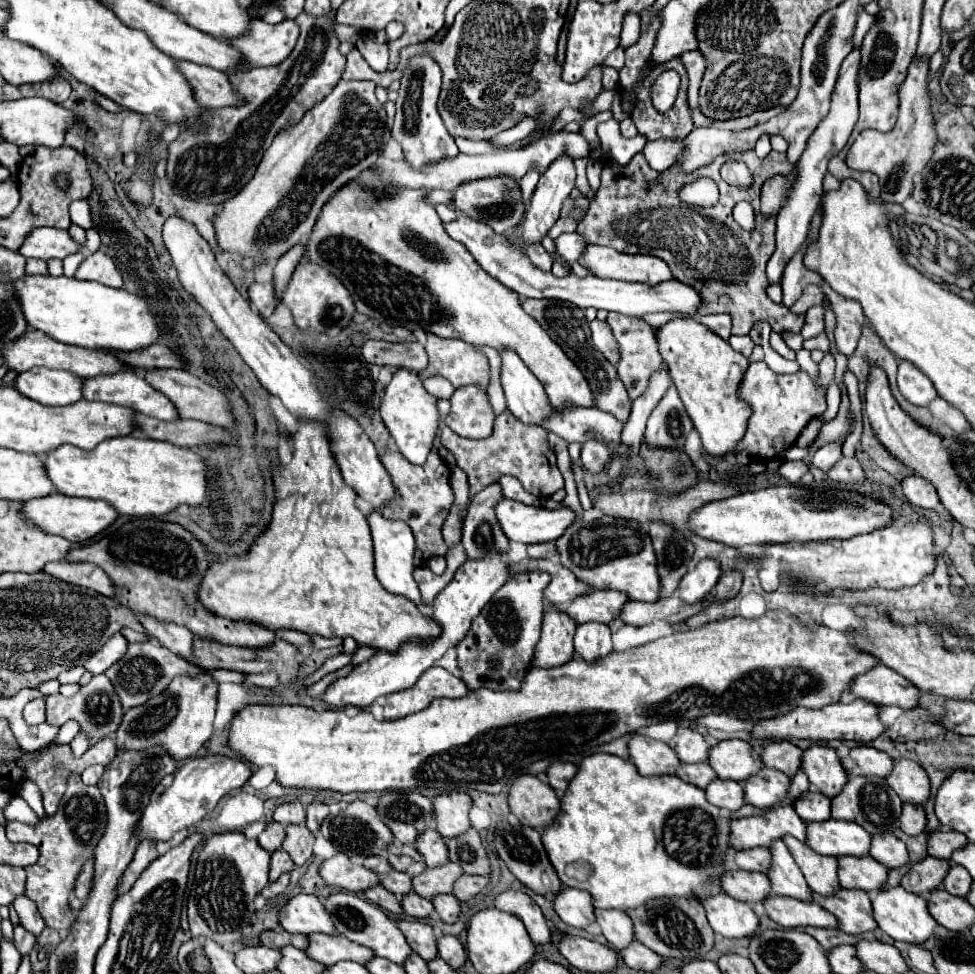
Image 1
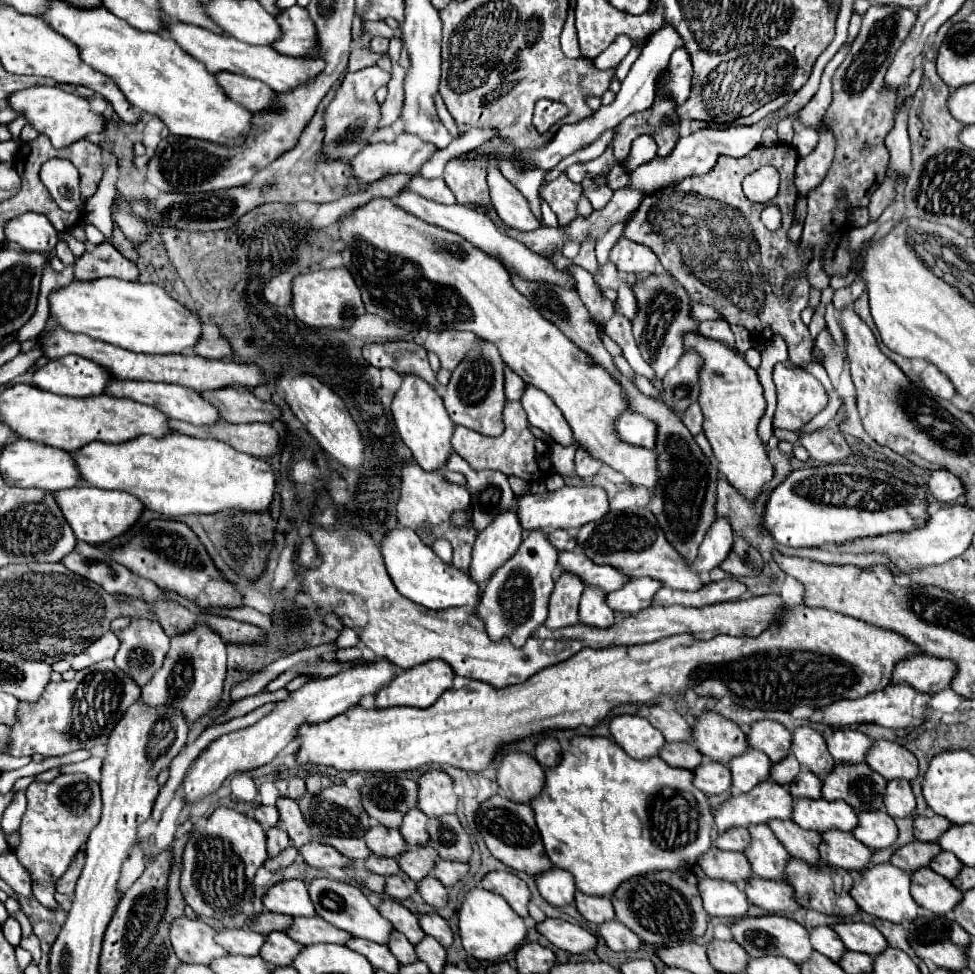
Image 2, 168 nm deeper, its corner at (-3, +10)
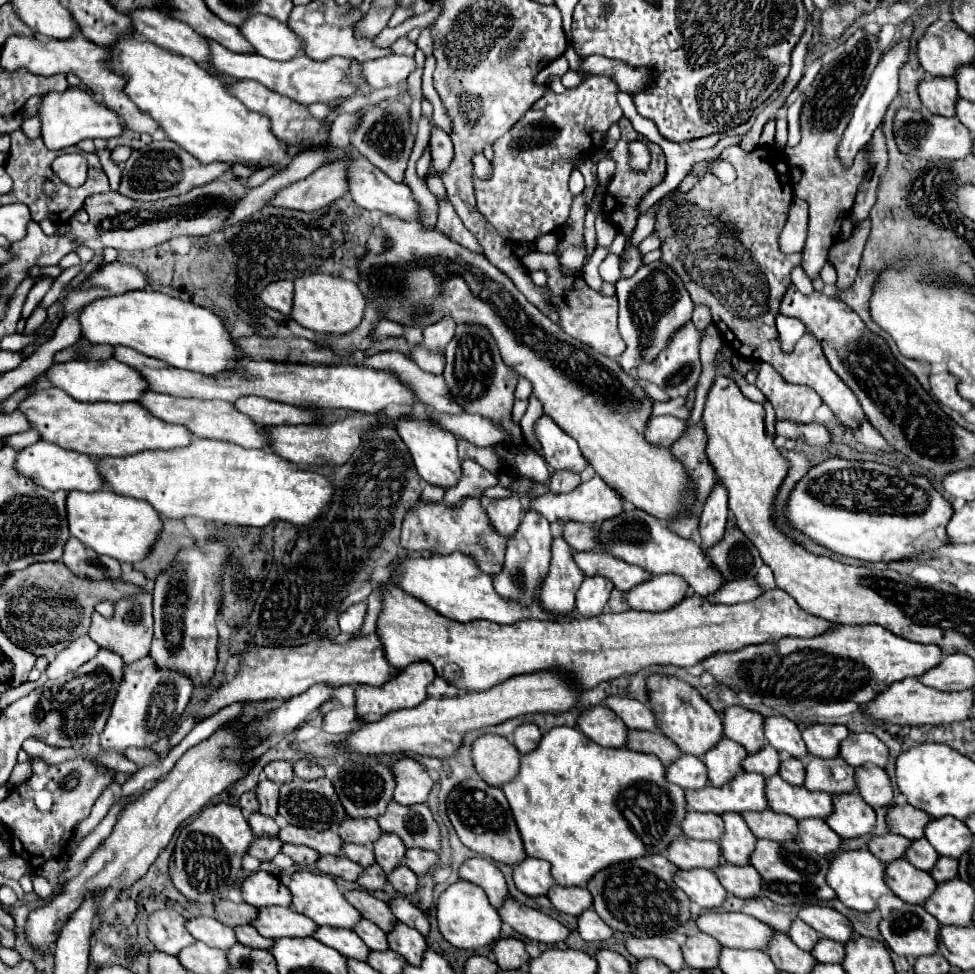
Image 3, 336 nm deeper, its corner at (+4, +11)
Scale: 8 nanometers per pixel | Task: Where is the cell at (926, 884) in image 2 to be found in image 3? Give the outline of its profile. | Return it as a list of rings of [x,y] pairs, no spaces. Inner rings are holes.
[[[904,858],[886,864],[884,876],[888,888],[908,904],[922,904],[932,894],[932,890],[936,890],[936,882],[932,880],[932,876],[924,870],[914,868]]]

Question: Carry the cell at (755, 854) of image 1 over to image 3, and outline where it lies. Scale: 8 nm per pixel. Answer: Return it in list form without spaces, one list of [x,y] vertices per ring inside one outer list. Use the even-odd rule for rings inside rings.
[[[688,810],[682,824],[682,834],[694,840],[718,840],[724,832],[722,818],[712,812],[692,812]]]

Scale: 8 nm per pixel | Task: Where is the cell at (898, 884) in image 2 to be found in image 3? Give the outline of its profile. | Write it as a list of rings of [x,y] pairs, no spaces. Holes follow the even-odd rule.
[[[848,850],[848,852],[836,854],[830,860],[826,882],[828,886],[832,886],[832,890],[836,892],[842,904],[858,912],[874,910],[878,906],[878,898],[882,894],[890,894],[890,888],[884,882],[884,864],[876,856],[872,856],[872,852],[868,850]]]

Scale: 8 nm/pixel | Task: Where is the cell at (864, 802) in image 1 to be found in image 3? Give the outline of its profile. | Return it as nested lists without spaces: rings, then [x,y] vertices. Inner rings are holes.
[[[840,756],[836,758],[812,758],[806,766],[804,786],[808,790],[820,790],[828,794],[856,792],[854,768],[846,764]]]

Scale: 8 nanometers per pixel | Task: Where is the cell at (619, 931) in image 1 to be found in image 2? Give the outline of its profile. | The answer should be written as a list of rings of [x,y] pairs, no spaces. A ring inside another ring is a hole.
[[[585,893],[575,895],[575,907],[581,911],[581,915],[595,923],[601,925],[603,921],[615,921],[615,909],[611,909],[611,899],[609,897],[593,897]]]

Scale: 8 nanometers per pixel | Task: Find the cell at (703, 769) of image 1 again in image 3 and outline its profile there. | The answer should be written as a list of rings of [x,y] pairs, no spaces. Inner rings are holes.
[[[628,730],[628,744],[626,744],[626,748],[634,750],[634,752],[656,754],[658,760],[664,766],[668,766],[670,762],[674,762],[680,756],[676,744],[672,744],[672,740],[668,740],[666,736],[662,736],[658,730],[656,732]]]

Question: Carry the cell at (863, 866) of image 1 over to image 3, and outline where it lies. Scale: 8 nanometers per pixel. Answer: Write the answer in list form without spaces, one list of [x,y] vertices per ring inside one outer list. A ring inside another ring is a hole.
[[[798,820],[796,844],[806,852],[818,852],[820,856],[832,856],[840,850],[842,838],[824,820]]]

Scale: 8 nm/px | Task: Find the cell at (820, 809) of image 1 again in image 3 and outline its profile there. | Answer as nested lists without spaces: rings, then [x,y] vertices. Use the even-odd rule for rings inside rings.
[[[788,758],[780,762],[780,772],[778,772],[786,782],[794,786],[804,784],[804,764],[798,758]]]

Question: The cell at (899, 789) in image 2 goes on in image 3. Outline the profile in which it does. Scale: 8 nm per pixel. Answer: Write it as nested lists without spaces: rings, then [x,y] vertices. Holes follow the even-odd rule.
[[[864,764],[864,768],[856,768],[856,790],[872,808],[892,804],[892,782],[880,766]]]

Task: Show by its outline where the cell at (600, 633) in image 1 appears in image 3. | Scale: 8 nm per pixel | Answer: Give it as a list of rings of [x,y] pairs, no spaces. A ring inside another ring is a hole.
[[[586,576],[578,594],[576,610],[580,616],[598,616],[608,602],[614,584],[604,576]]]

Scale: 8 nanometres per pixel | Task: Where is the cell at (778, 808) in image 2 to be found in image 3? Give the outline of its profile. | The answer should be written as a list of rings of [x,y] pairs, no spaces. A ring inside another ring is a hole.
[[[750,772],[734,776],[720,788],[708,784],[702,790],[686,790],[686,800],[688,808],[714,814],[768,808],[768,800],[764,794],[764,776]]]

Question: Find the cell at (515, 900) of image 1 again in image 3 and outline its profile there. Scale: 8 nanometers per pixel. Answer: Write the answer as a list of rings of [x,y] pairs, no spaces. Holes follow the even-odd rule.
[[[470,858],[470,860],[466,860],[460,866],[458,876],[462,880],[478,884],[486,892],[486,896],[488,896],[488,900],[490,900],[490,904],[494,908],[500,908],[502,900],[508,898],[508,888],[506,888],[502,872],[494,866],[494,862],[490,862],[486,858]]]

